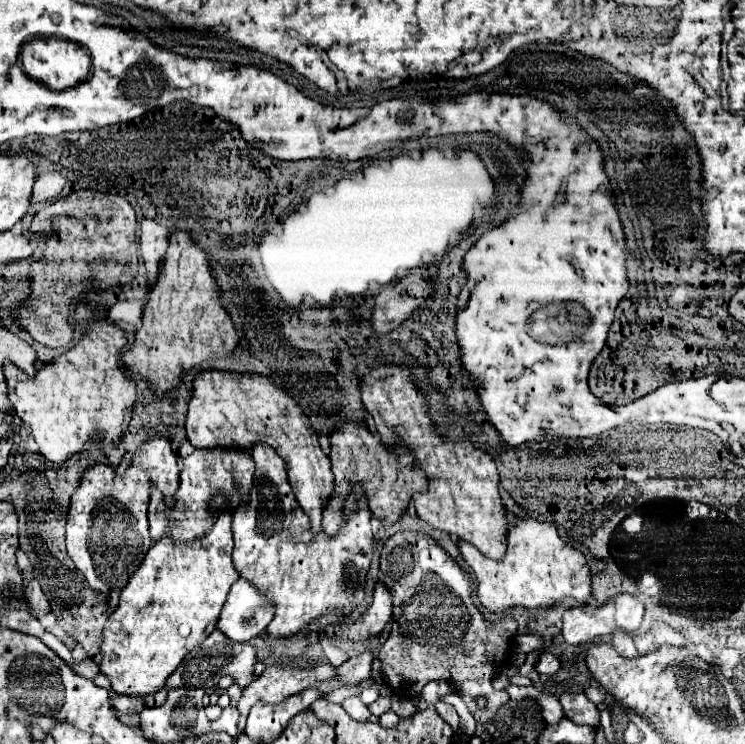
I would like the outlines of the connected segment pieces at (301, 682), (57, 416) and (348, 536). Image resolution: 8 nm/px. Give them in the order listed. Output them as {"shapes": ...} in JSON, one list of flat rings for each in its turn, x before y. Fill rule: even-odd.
{"shapes":[[[321,664,311,670,299,670,291,666,269,666,263,670,259,678,255,678,243,690,237,710,243,718,247,718,249,710,257,702,279,704,287,696,307,690,307,684,315,684,315,682,331,680,331,678,335,678,335,668,329,664]],[[85,304,77,308,75,320,89,322,89,332,59,360,37,370,33,378,23,374,11,362,5,364,7,394,19,418,31,428,39,454,45,460,63,466,75,454,85,452,87,440,93,440,93,436,101,432,101,450,107,456,109,466,117,468,123,458,123,452,117,452,117,448,129,426,137,392,135,382,131,382,119,366,123,346,127,344,123,330,107,322,107,318,91,316,93,312]],[[257,444,251,454,255,460,255,486,251,500,245,504,247,508,237,508,233,514,233,566,275,606,275,616,265,634,269,638,289,638,323,616,349,618,365,602,365,582,373,554,371,512,363,498,355,500,355,494,361,492,359,484,345,508,345,528,333,538,325,532,313,536,307,514,295,504,281,456,265,444]]]}

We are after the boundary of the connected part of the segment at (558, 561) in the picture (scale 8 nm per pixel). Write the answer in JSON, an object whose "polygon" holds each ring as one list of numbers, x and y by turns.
{"polygon":[[513,518,507,532,507,554,501,562,489,560,475,546,465,542,459,542,459,550,477,576,479,602,493,614,515,606,547,610,561,604,567,596,577,598,581,606,589,606,591,602,591,572,587,560,579,550,569,548,559,538,553,524,537,522,533,518]]}

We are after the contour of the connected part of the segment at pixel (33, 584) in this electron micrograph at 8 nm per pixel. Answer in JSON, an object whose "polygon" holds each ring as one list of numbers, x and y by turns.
{"polygon":[[37,580,29,582,29,586,25,590,25,602,29,604,31,610,49,610,49,600,45,598]]}

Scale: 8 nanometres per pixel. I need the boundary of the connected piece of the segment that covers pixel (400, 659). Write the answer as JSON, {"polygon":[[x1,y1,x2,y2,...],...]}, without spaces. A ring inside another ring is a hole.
{"polygon":[[419,532,391,536,381,552,381,582,393,596,391,634,379,648,385,684,399,698,417,698,431,680,445,680,463,696,469,712,479,724,495,718,509,696,491,686,493,676,509,660,517,622,507,618,499,624,487,622,469,596,469,576,437,544],[483,696,487,708,479,710,475,698]]}

